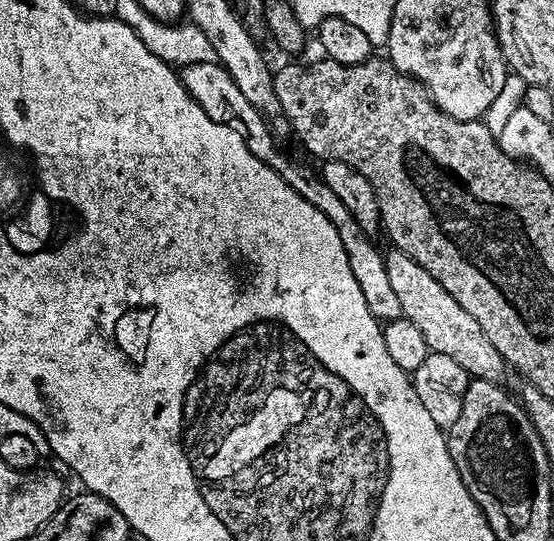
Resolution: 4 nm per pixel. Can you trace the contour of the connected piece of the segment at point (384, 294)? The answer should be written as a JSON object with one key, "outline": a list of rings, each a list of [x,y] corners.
{"outline":[[[201,61],[200,64],[183,65],[179,71],[179,79],[183,82],[189,97],[193,97],[193,101],[197,105],[201,105],[201,109],[205,109],[205,113],[209,113],[209,117],[213,117],[215,123],[229,125],[229,129],[241,133],[241,141],[245,141],[249,153],[253,153],[253,157],[257,157],[257,161],[269,165],[294,191],[301,193],[301,197],[305,197],[305,201],[309,201],[309,205],[321,209],[321,213],[325,213],[325,217],[329,217],[329,221],[333,221],[333,229],[337,229],[337,237],[341,237],[345,257],[349,257],[349,269],[353,269],[353,277],[357,280],[361,294],[365,296],[365,305],[369,309],[369,313],[373,313],[373,317],[383,323],[402,319],[401,300],[389,282],[389,273],[385,269],[384,252],[382,250],[379,252],[375,248],[375,241],[363,232],[361,225],[357,225],[353,213],[349,213],[349,209],[345,209],[344,203],[335,196],[333,189],[329,189],[329,185],[323,183],[322,178],[316,172],[314,175],[305,164],[298,163],[293,156],[286,155],[279,148],[279,143],[275,140],[274,133],[271,132],[272,124],[257,108],[249,105],[249,100],[241,94],[241,89],[237,89],[237,81],[233,81],[233,77],[229,77],[227,70],[217,61]]]}

